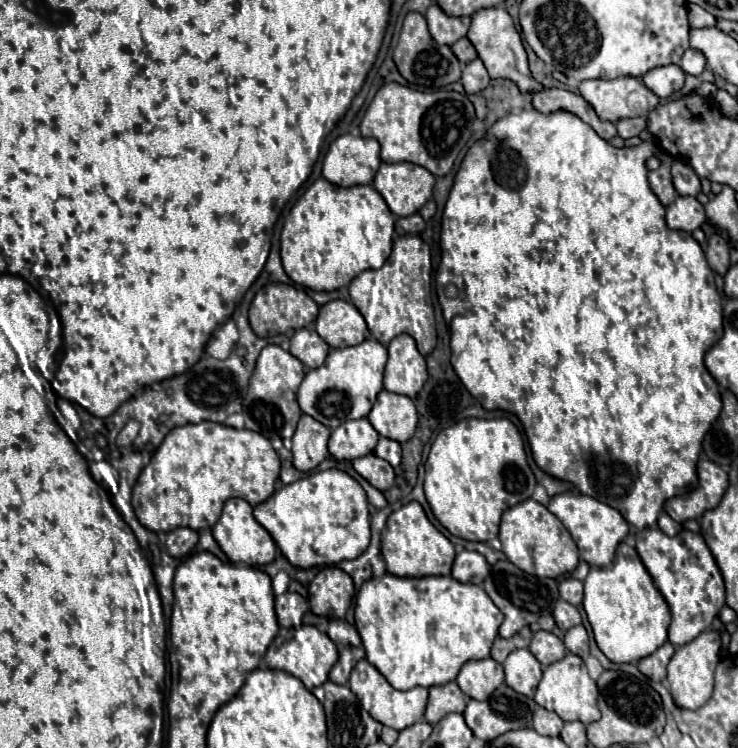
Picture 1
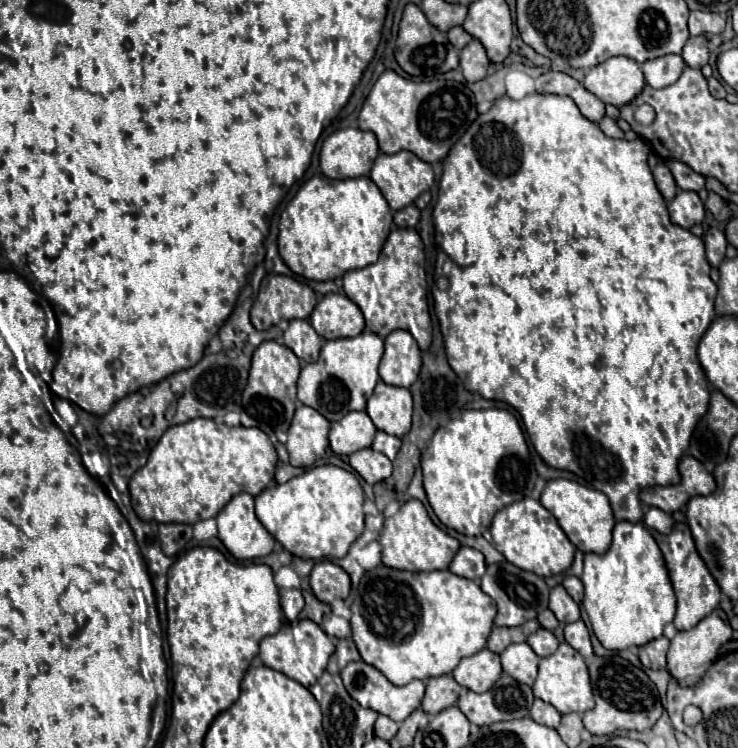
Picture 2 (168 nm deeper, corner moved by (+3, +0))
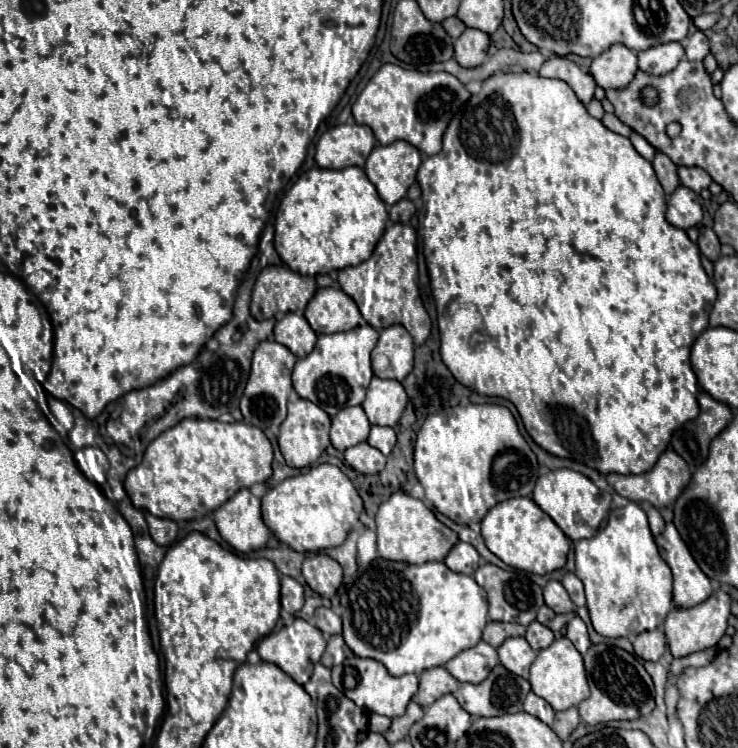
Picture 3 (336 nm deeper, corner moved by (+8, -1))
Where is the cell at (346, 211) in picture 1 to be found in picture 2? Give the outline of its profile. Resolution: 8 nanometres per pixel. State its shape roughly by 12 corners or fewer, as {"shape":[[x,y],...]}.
{"shape":[[370,177],[308,179],[280,219],[292,273],[376,263],[392,209]]}

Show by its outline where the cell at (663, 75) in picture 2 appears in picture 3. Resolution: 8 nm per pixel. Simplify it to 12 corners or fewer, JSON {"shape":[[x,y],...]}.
{"shape":[[665,42],[639,52],[639,68],[667,74],[679,64],[681,42]]}

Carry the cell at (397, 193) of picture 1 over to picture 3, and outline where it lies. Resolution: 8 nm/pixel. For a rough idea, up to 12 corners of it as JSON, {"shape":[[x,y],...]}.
{"shape":[[405,140],[375,146],[365,172],[381,200],[405,198],[421,152]]}

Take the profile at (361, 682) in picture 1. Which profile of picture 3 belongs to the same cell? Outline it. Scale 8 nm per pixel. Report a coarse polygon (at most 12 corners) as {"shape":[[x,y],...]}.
{"shape":[[345,658],[333,684],[357,706],[401,716],[415,674],[391,676],[373,658]]}

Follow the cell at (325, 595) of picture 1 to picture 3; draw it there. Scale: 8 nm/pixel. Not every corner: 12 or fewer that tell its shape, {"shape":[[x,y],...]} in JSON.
{"shape":[[327,554],[303,560],[305,582],[321,596],[333,596],[343,580]]}

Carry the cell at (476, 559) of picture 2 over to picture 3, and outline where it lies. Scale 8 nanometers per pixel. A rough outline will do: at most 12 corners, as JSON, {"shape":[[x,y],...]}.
{"shape":[[457,542],[443,560],[451,570],[475,574],[479,552]]}

